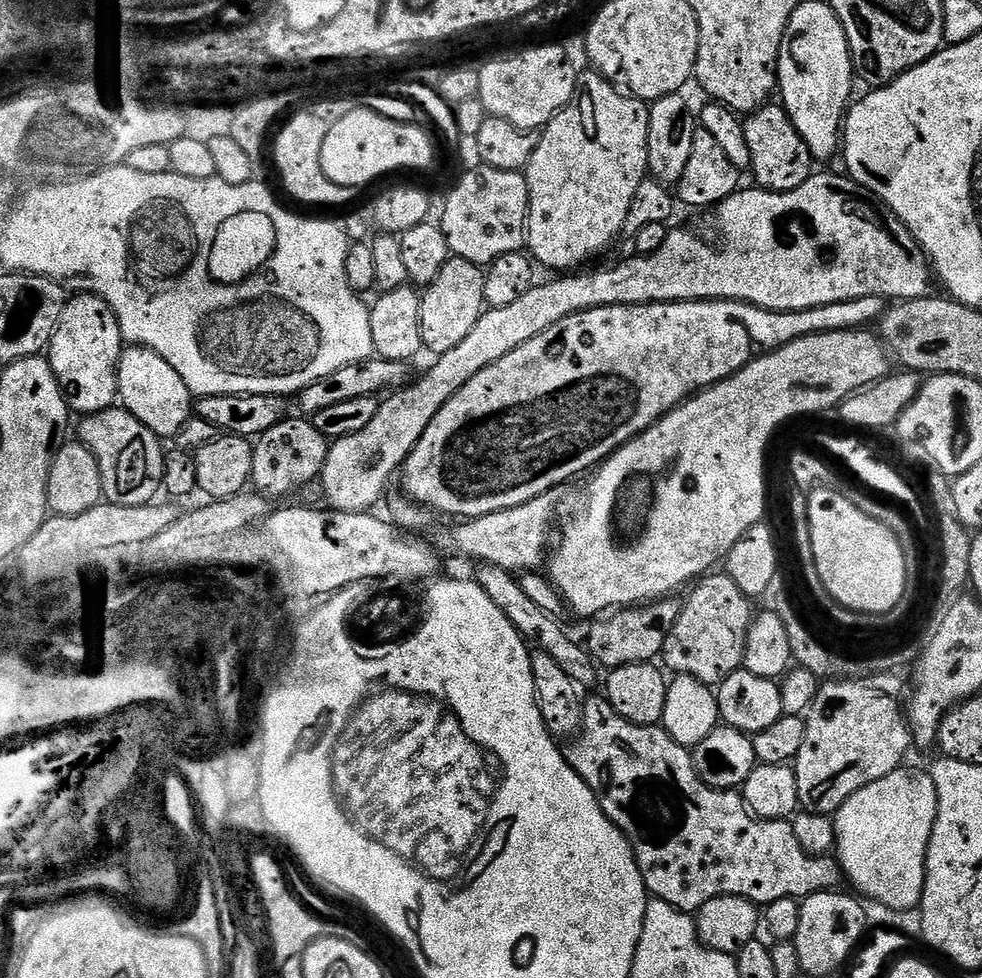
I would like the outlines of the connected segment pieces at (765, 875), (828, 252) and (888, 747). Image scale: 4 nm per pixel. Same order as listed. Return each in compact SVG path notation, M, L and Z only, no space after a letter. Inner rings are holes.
M603 695L585 699L584 702L584 725L580 728L575 737L572 749L567 749L566 755L572 769L586 781L590 790L596 792L600 800L602 810L611 818L616 825L624 831L624 837L632 841L632 853L636 856L636 861L640 867L640 873L644 879L644 885L655 899L666 902L671 908L677 908L679 912L695 914L706 902L710 902L719 896L737 896L746 898L751 904L766 906L770 902L778 902L778 898L794 898L804 900L807 896L813 896L819 892L831 892L839 889L842 884L842 873L840 865L832 858L813 858L798 846L798 838L794 838L794 830L788 820L761 820L759 816L752 815L748 810L744 797L739 791L725 790L723 788L711 788L702 782L698 770L692 761L692 754L689 749L684 748L662 726L650 724L635 724L626 718L622 718L615 712L607 699Z
M817 171L809 180L802 182L802 186L798 186L798 190L769 192L759 186L751 187L741 187L733 196L716 205L714 209L716 217L712 220L713 226L716 227L716 240L704 240L703 234L695 232L692 228L673 227L669 231L666 242L662 242L662 246L658 246L658 250L654 250L654 254L649 256L632 254L629 260L624 260L621 264L614 265L613 268L602 268L598 272L584 272L588 270L580 270L575 274L564 274L561 275L564 276L561 280L552 280L549 284L537 283L530 290L526 290L526 294L522 294L522 298L516 299L511 306L485 310L478 318L478 322L474 322L474 330L470 330L470 334L466 334L466 338L462 338L462 342L458 342L458 346L454 346L454 350L446 350L439 353L435 357L436 365L421 380L413 379L407 386L385 395L380 400L378 414L374 414L372 421L363 430L358 430L358 434L343 436L329 443L326 462L318 477L319 483L324 483L324 496L328 499L326 501L327 507L338 512L367 512L375 509L375 504L380 499L381 503L389 491L389 489L387 490L388 479L395 472L397 475L403 469L409 454L416 449L416 443L422 438L422 434L426 434L426 426L430 426L430 422L434 422L434 414L438 414L438 410L442 410L442 406L446 406L446 402L450 402L450 398L454 398L454 394L458 394L458 390L462 390L462 386L466 386L466 382L470 382L470 378L474 378L474 374L486 370L486 366L498 362L498 358L506 358L506 354L510 354L510 350L518 350L518 346L530 342L530 338L538 338L538 334L550 330L550 326L562 322L562 318L573 316L575 312L585 312L591 308L600 309L602 306L666 304L674 300L740 300L742 303L762 307L771 312L797 312L798 310L813 308L814 306L830 306L830 302L850 302L854 298L877 296L886 302L903 302L906 300L922 300L929 295L928 287L934 284L934 276L930 271L927 251L921 248L919 240L915 240L912 237L911 227L905 224L903 219L897 216L895 211L889 208L887 203L881 200L877 193L866 190L863 184L856 183L853 177L847 174L835 176L832 172Z
M893 671L874 674L873 677L858 678L857 680L829 680L817 687L816 701L808 709L804 722L806 738L802 738L802 750L798 750L794 761L796 777L798 778L798 798L800 799L800 808L803 811L832 816L842 806L842 802L846 802L846 798L850 798L850 794L862 790L862 786L870 786L870 782L878 782L878 778L886 778L886 774L890 774L894 769L901 767L907 761L904 759L907 758L908 751L914 748L914 737L912 735L912 726L908 723L906 715L906 688L904 692L904 680L900 676L902 675Z

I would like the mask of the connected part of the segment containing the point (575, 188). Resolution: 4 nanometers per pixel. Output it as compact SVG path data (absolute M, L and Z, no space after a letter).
M589 70L584 76L579 77L576 86L576 95L572 97L572 103L561 110L555 118L545 124L536 141L536 149L530 158L526 175L528 177L528 238L527 251L537 265L545 264L548 268L564 268L560 270L576 270L587 262L591 256L604 252L624 231L624 223L630 214L630 206L634 202L634 194L638 194L638 186L649 175L648 171L648 113L649 105L643 100L637 100L631 94L625 94L618 90L617 85L611 80L605 80L596 70Z

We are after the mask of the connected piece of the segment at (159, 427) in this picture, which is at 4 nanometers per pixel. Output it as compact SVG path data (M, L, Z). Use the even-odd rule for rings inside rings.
M129 347L120 357L118 370L119 403L138 422L142 422L161 440L173 439L194 416L192 391L182 382L178 370L148 348Z

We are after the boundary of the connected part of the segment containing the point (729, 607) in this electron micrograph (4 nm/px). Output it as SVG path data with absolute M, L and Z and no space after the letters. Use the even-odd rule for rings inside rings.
M705 575L691 589L693 592L688 601L683 601L680 616L666 638L662 653L663 667L669 673L689 676L709 686L720 685L742 667L746 638L754 619L750 597L742 594L728 575L716 575Z

